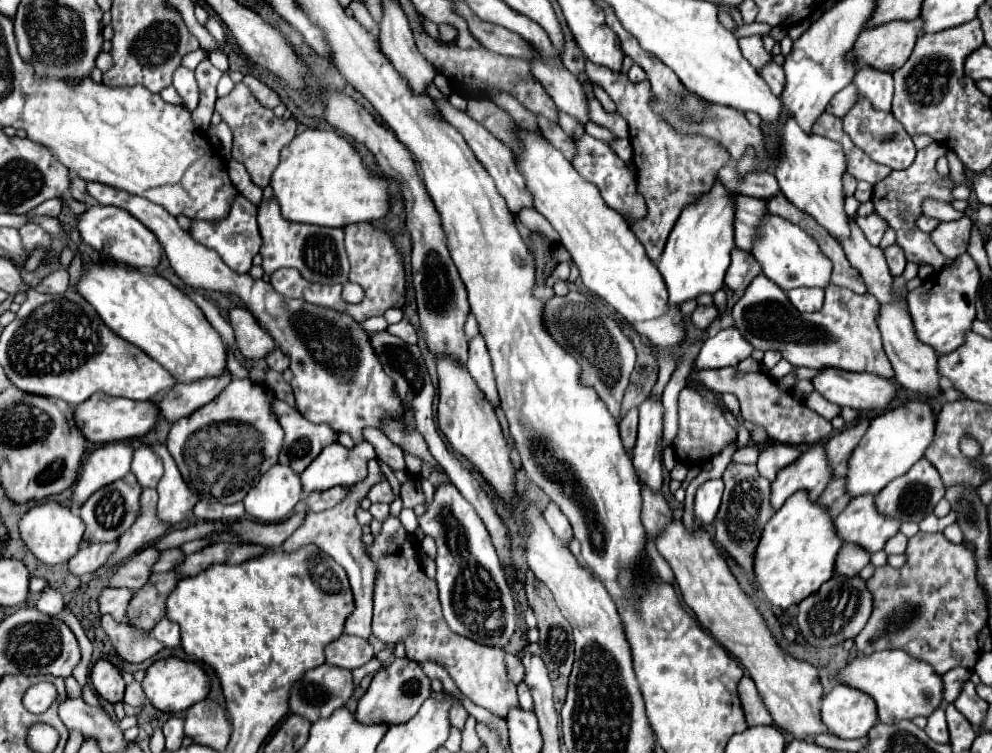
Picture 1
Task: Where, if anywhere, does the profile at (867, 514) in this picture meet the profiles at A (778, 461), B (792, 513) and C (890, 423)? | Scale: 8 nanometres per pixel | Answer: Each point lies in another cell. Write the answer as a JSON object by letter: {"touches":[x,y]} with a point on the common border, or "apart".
{"A":"apart","B":{"touches":[837,532]},"C":{"touches":[864,494]}}

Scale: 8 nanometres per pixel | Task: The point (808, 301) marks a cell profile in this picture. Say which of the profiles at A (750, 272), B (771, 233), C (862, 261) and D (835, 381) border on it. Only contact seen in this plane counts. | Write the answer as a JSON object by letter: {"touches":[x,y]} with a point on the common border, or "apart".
{"A":"apart","B":{"touches":[805,286]},"C":"apart","D":"apart"}

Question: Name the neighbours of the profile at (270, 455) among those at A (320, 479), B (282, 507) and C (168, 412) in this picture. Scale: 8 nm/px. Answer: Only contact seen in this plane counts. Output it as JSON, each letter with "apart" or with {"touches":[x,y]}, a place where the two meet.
{"A":"apart","B":{"touches":[258,480]},"C":{"touches":[203,405]}}

